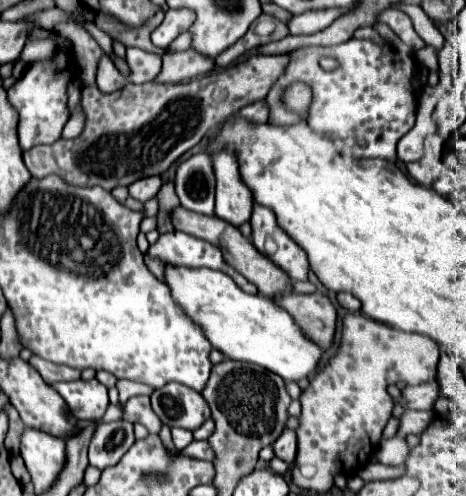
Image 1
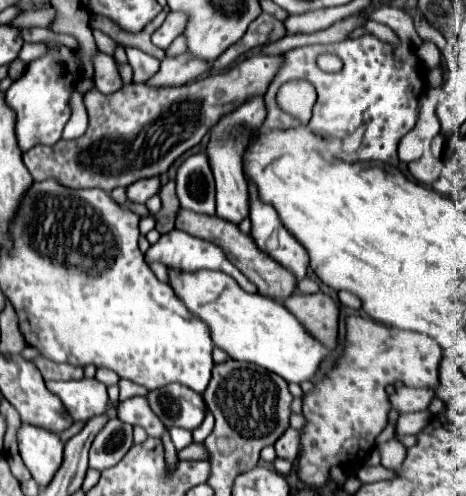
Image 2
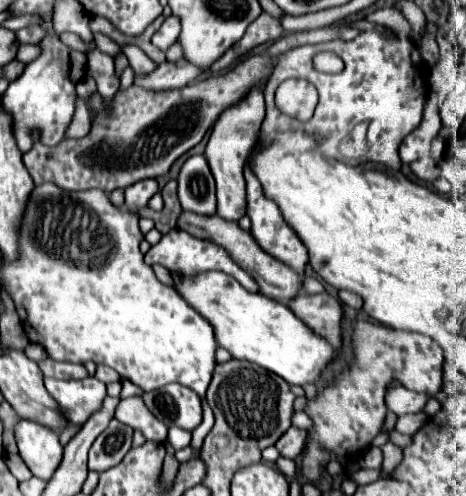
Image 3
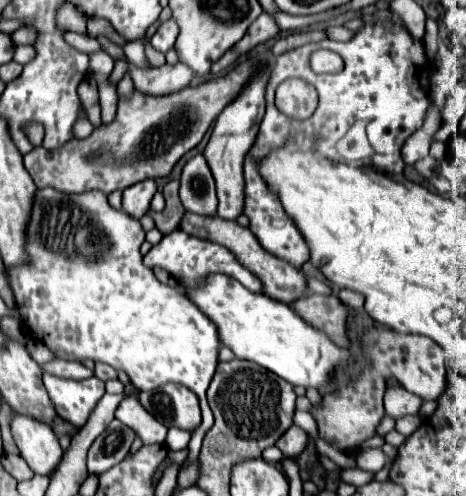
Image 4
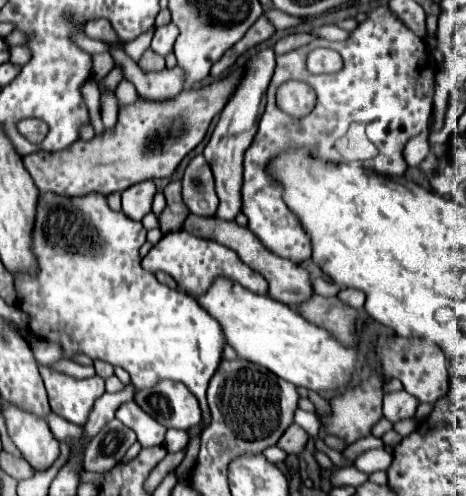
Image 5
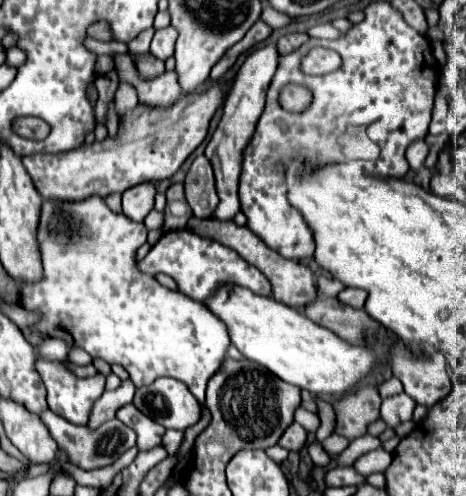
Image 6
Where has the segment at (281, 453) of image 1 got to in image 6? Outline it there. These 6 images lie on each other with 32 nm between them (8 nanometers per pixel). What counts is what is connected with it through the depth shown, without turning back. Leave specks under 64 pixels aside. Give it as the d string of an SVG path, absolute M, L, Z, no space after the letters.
M292 422L292 424L286 428L284 436L278 440L278 444L280 444L282 448L286 448L288 452L292 452L292 450L294 450L294 452L298 452L298 450L302 450L302 448L304 448L306 438L308 438L308 432L306 432L300 424Z

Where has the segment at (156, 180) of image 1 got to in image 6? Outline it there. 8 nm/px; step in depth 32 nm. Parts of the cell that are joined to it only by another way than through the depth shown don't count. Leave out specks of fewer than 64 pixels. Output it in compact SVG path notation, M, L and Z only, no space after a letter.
M144 182L144 184L138 184L134 188L128 188L122 194L122 212L130 220L142 222L146 218L146 214L152 210L154 194L156 194L156 190L154 190L154 184L150 184L150 182Z

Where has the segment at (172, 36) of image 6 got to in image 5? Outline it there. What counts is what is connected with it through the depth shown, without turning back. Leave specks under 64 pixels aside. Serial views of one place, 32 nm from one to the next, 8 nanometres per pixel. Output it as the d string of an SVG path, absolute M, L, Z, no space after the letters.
M172 22L166 26L160 26L160 28L156 28L154 38L152 38L152 50L166 56L168 52L174 50L176 38L178 38L178 28Z

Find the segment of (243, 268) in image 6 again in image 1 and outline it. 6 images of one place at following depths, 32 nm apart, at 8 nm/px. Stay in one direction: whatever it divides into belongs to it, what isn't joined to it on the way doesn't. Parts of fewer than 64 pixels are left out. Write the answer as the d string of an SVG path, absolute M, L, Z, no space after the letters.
M172 232L164 234L156 240L156 244L150 246L148 250L150 256L160 258L166 264L172 266L188 266L188 268L212 268L228 274L244 292L248 294L258 294L258 288L248 282L242 274L238 274L230 264L224 262L222 252L216 250L216 246L208 244L206 240L192 238L184 232Z

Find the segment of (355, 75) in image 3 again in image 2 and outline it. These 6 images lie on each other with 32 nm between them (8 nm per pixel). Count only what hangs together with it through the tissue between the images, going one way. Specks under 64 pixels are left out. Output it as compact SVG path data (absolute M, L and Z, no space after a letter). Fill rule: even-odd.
M362 36L362 38L356 38L356 40L344 40L344 42L338 42L338 44L328 44L328 46L302 46L302 48L294 48L290 52L284 54L286 62L284 66L280 68L278 76L272 80L264 100L266 100L266 108L268 108L268 118L264 122L266 128L292 128L292 126L298 126L298 120L288 116L278 104L276 104L276 94L278 94L278 88L284 84L284 82L290 82L290 80L308 80L314 88L316 88L316 104L312 108L312 118L308 122L308 128L312 132L316 132L318 136L328 136L328 138L336 138L336 140L342 140L346 134L352 134L360 124L366 126L364 130L364 152L358 154L358 158L362 160L380 160L380 162L386 162L386 164L392 164L392 166L398 166L398 154L396 154L396 148L398 148L398 142L400 138L410 132L418 120L418 108L420 108L420 96L424 92L424 86L426 86L426 80L422 76L422 70L418 66L422 66L422 62L418 60L416 52L412 50L404 50L404 46L392 46L388 42L382 42L378 40L376 36ZM320 54L334 54L342 60L342 70L340 72L334 72L334 74L328 74L328 72L322 72L318 66L316 66L316 58Z

